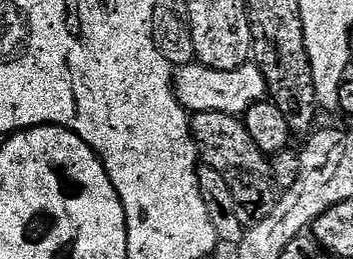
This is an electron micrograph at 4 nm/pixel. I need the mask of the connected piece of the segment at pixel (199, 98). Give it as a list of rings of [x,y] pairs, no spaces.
[[[198,62],[178,65],[174,69],[175,93],[183,107],[196,112],[220,112],[242,117],[254,104],[266,101],[269,96],[267,80],[258,64],[248,62],[233,70],[213,70]]]

